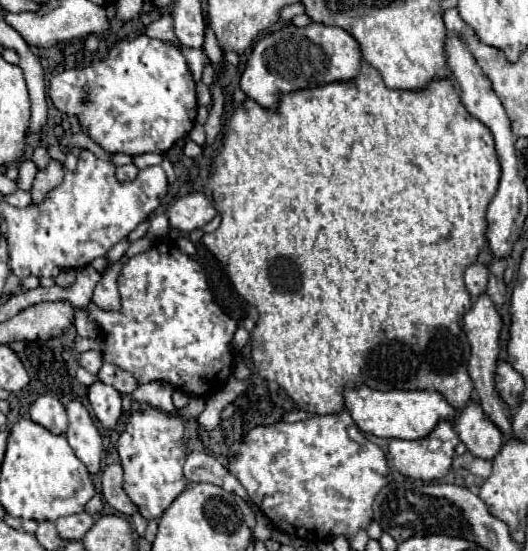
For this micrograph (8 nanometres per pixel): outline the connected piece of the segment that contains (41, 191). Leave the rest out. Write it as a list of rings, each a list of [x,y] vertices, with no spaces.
[[[53,159],[45,171],[37,173],[37,177],[33,181],[33,203],[35,205],[39,205],[47,197],[47,193],[63,181],[63,173],[65,173],[63,167]]]

